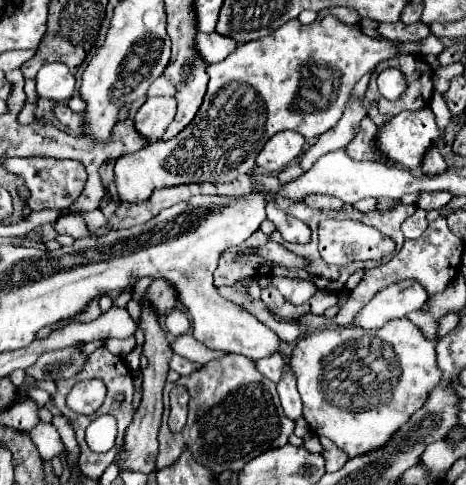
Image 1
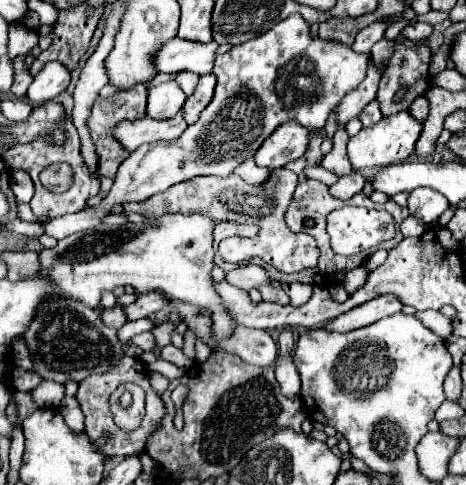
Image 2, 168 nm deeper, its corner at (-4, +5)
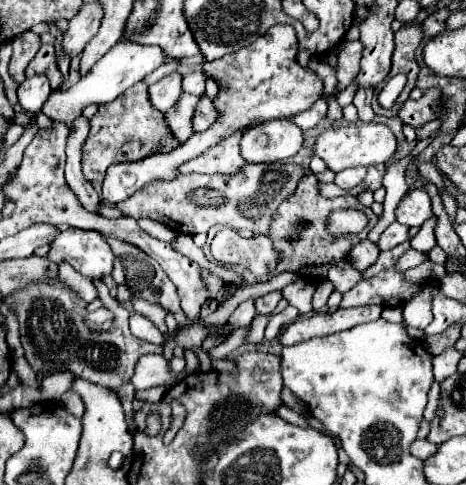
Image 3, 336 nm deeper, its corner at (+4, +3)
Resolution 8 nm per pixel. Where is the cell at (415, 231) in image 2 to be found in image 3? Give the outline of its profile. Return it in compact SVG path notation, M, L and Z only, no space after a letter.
M394 221L394 223L382 233L380 243L378 243L378 249L380 249L380 251L386 251L386 249L392 249L392 247L404 243L404 241L408 241L408 227L404 227L404 225L400 225L400 223Z

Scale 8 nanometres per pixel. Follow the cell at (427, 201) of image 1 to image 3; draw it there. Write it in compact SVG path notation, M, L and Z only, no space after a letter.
M410 189L396 207L396 221L408 227L420 227L426 219L432 217L430 195L426 189Z

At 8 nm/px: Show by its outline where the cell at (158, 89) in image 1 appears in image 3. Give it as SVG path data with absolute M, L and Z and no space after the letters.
M202 71L186 73L184 79L182 79L182 91L184 93L192 93L192 95L204 93L204 79L206 79L206 75Z

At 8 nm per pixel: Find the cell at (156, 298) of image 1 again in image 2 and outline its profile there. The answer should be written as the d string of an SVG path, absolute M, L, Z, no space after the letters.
M150 291L150 293L142 293L140 297L136 297L136 301L128 307L124 307L124 313L126 313L126 319L128 321L136 321L136 319L142 319L142 317L150 317L154 313L158 313L160 309L164 309L168 305L166 297L162 297L160 293L156 291Z

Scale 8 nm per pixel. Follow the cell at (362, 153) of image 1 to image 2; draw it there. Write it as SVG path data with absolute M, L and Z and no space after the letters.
M374 99L372 103L368 103L368 105L362 109L360 121L362 121L364 127L370 127L372 123L378 123L380 119L382 119L382 113L380 113L380 109L378 109L378 101Z

